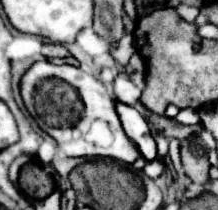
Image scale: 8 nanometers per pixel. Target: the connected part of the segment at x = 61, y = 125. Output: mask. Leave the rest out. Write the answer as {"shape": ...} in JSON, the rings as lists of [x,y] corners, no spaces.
{"shape":[[[49,60],[35,62],[21,78],[20,93],[37,126],[47,132],[67,156],[103,156],[125,164],[133,164],[139,158],[137,148],[125,136],[115,102],[107,94],[105,86],[91,74],[71,64],[53,64]]]}

